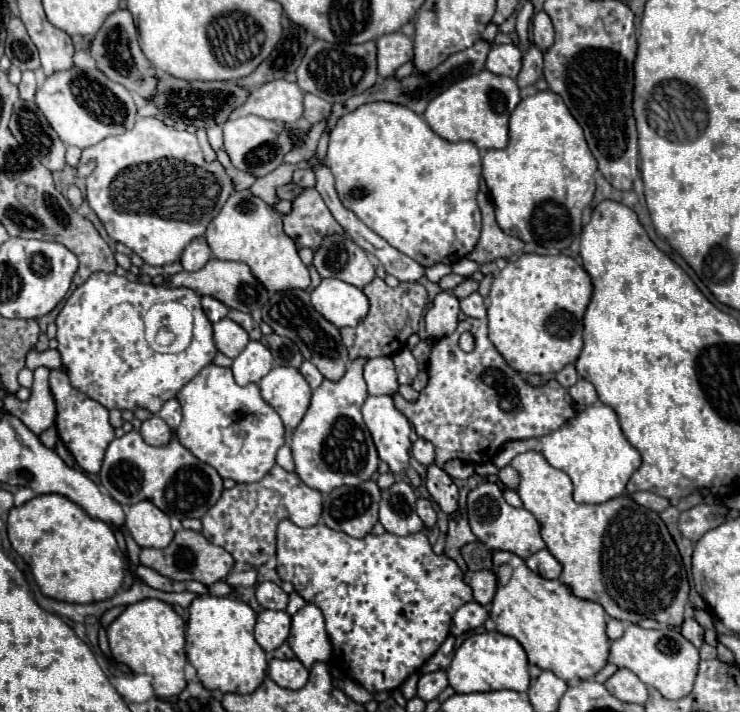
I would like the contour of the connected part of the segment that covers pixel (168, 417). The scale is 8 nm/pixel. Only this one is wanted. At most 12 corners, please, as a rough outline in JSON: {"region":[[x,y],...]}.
{"region":[[176,398],[164,402],[158,416],[176,430],[182,418]]}

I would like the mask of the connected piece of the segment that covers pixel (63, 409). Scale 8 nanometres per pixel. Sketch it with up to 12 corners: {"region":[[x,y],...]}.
{"region":[[50,372],[58,436],[98,474],[114,438],[108,410]]}

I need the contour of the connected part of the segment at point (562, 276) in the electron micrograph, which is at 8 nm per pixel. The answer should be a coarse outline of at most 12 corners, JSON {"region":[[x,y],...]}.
{"region":[[523,253],[494,276],[490,342],[520,374],[582,350],[592,296],[570,256]]}

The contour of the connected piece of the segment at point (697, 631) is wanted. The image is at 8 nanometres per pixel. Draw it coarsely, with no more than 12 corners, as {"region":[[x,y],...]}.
{"region":[[686,618],[680,632],[696,648],[704,644],[704,628]]}

